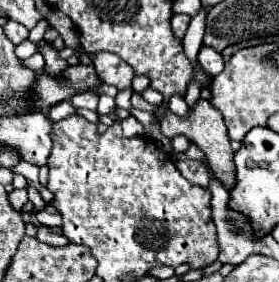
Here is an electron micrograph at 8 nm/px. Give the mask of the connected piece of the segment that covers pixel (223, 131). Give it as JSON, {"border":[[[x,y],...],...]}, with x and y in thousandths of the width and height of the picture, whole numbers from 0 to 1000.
{"border":[[[713,351],[706,372],[685,387],[677,415],[663,415],[663,422],[620,408],[609,390],[599,394],[599,408],[584,415],[577,433],[577,468],[606,493],[620,493],[627,479],[663,479],[663,486],[677,486],[677,493],[742,550],[742,564],[749,564],[749,578],[756,578],[756,606],[771,613],[771,628],[778,628],[785,642],[799,642],[806,663],[842,660],[842,585],[835,585],[835,571],[828,571],[828,557],[835,557],[842,543],[835,543],[828,507],[821,507],[821,486],[814,486],[814,450],[806,450],[806,436],[799,436],[799,408],[792,408],[771,379],[756,379],[749,358]]]}

